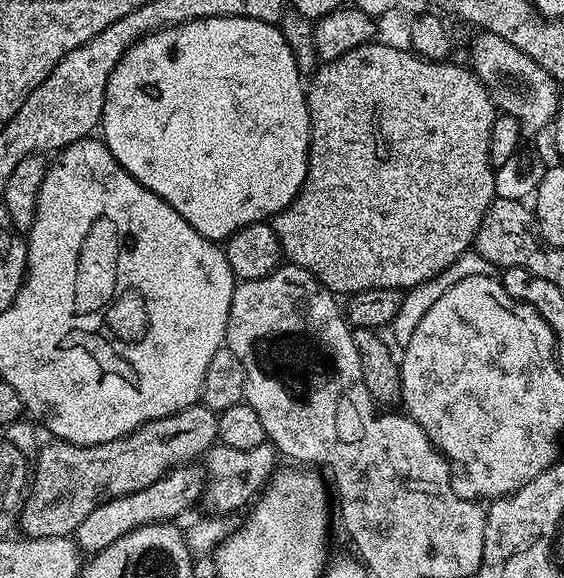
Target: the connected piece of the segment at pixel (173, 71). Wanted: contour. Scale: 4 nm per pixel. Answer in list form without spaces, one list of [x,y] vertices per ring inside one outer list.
[[[218,16],[189,20],[168,28],[156,28],[155,31],[139,37],[119,59],[113,74],[109,74],[109,82],[105,86],[101,139],[115,155],[119,165],[134,180],[141,182],[150,192],[173,206],[173,210],[177,210],[177,214],[181,214],[181,218],[185,218],[185,222],[189,222],[193,230],[201,233],[206,240],[223,242],[246,224],[270,221],[294,202],[295,195],[303,187],[307,177],[307,151],[311,145],[311,119],[307,109],[305,84],[282,32],[274,24],[240,16]]]

